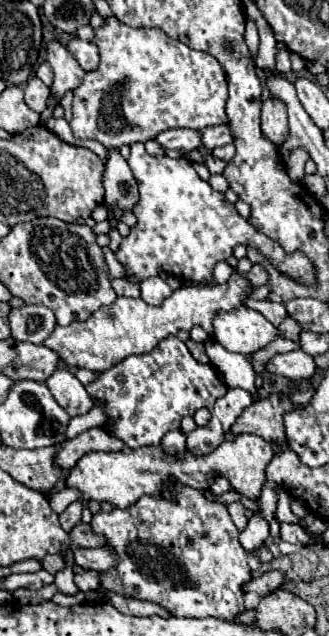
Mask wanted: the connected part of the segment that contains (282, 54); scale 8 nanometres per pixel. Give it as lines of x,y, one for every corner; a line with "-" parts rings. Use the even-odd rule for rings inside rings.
278,44
278,56
276,56
276,70
292,70
290,68
290,52
284,44

